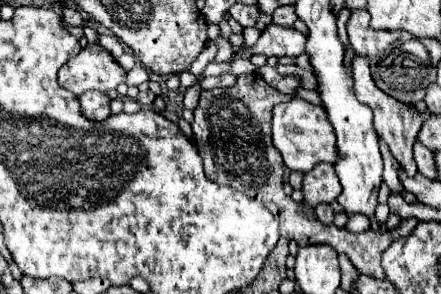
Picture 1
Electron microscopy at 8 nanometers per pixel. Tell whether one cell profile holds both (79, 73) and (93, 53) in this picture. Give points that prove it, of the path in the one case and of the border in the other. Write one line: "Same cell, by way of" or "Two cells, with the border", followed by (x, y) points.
Same cell, by way of (87, 65)

